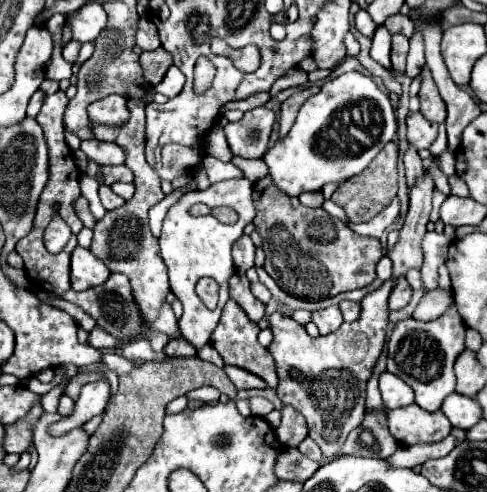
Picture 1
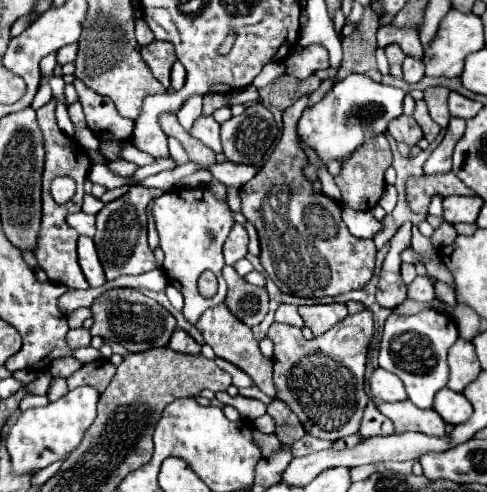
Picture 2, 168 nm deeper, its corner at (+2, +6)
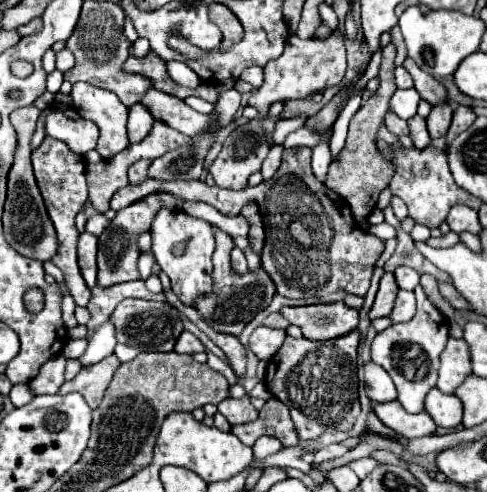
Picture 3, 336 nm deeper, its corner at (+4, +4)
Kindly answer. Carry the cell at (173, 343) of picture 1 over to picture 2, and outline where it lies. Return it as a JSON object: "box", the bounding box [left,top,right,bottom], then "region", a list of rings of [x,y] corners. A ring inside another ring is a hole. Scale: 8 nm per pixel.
{"box":[168,329,202,355],"region":[[[176,329],[176,331],[174,331],[168,347],[174,349],[174,351],[178,351],[178,353],[190,353],[190,355],[198,355],[200,349],[202,349],[202,345],[198,345],[198,343],[196,343],[186,331],[182,331],[182,329]]]}

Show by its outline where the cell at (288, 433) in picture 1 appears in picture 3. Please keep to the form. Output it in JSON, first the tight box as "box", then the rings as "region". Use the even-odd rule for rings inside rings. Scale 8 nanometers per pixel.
{"box":[232,399,300,447],"region":[[[268,399],[256,421],[236,425],[232,427],[232,431],[246,445],[252,445],[262,435],[272,435],[280,439],[280,443],[286,447],[300,443],[300,437],[296,435],[288,407],[278,399]]]}

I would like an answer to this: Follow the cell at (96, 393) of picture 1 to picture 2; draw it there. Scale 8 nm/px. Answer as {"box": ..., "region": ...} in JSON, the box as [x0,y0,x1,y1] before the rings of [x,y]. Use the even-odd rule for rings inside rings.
{"box":[6,385,100,475],"region":[[[86,385],[86,387],[76,387],[68,391],[64,397],[60,397],[54,403],[48,403],[46,407],[34,407],[34,409],[22,411],[22,415],[6,435],[6,451],[12,461],[12,473],[14,475],[36,473],[64,459],[70,451],[74,451],[84,439],[86,429],[96,419],[98,397],[100,397],[98,391]]]}

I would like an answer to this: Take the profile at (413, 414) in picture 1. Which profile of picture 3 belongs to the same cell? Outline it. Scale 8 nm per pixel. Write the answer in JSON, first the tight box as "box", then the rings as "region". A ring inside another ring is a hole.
{"box":[374,401,436,439],"region":[[[398,401],[376,403],[374,413],[386,427],[396,431],[396,435],[400,435],[404,439],[424,437],[424,435],[432,435],[436,431],[436,423],[432,421],[432,417],[426,411],[412,415],[412,413],[404,411],[404,407]]]}

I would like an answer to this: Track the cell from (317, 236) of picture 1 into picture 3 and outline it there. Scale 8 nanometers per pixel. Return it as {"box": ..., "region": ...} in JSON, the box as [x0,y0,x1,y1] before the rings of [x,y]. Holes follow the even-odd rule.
{"box":[110,147,384,299],"region":[[[308,147],[286,149],[282,155],[282,165],[270,181],[262,181],[258,187],[240,191],[208,187],[202,181],[146,179],[144,183],[126,185],[116,191],[110,209],[118,211],[156,191],[168,191],[186,201],[210,203],[222,215],[228,216],[239,215],[248,201],[254,201],[262,209],[260,213],[266,231],[262,267],[272,277],[276,293],[288,299],[322,297],[334,291],[346,291],[364,297],[370,287],[374,263],[382,253],[384,243],[378,237],[362,231],[360,225],[352,221],[350,207],[312,175],[310,157],[312,149]]]}

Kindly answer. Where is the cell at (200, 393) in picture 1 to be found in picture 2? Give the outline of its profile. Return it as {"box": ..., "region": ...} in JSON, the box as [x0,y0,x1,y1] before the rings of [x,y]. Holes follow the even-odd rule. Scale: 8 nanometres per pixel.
{"box":[216,391,266,421],"region":[[[224,391],[218,393],[216,399],[222,405],[232,405],[240,413],[240,419],[246,419],[246,421],[256,421],[258,417],[262,417],[266,413],[266,405],[262,401],[258,401],[258,399],[248,399],[248,397],[242,397],[242,395],[230,397]]]}

